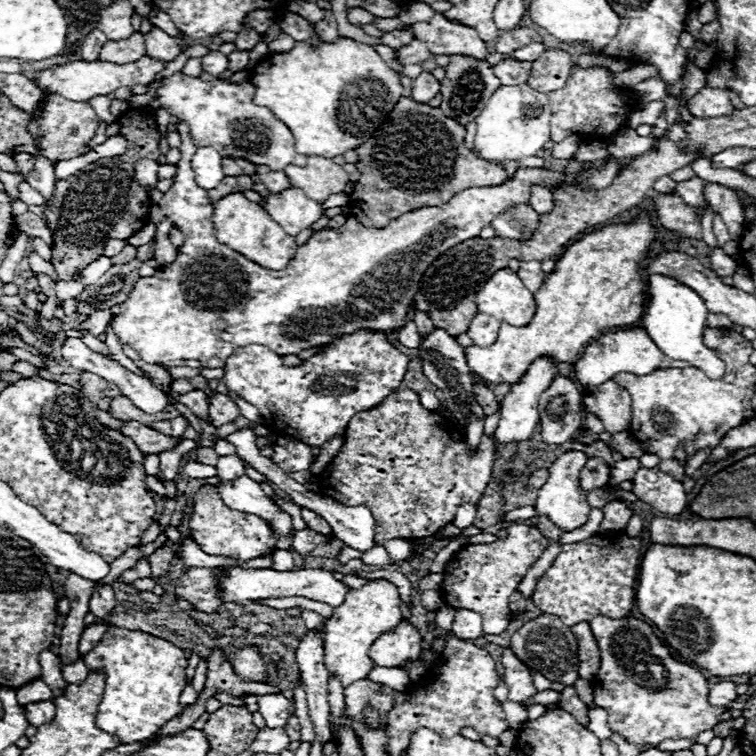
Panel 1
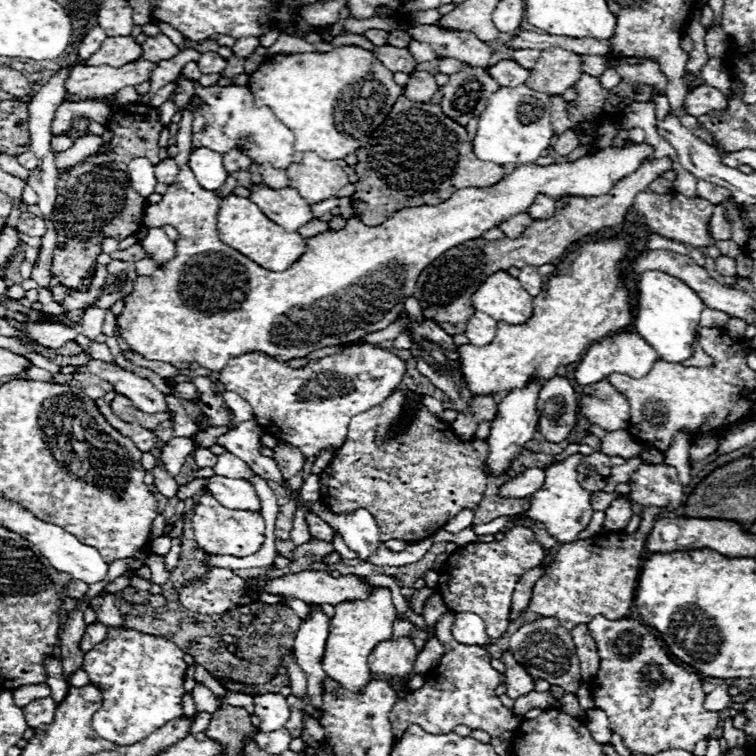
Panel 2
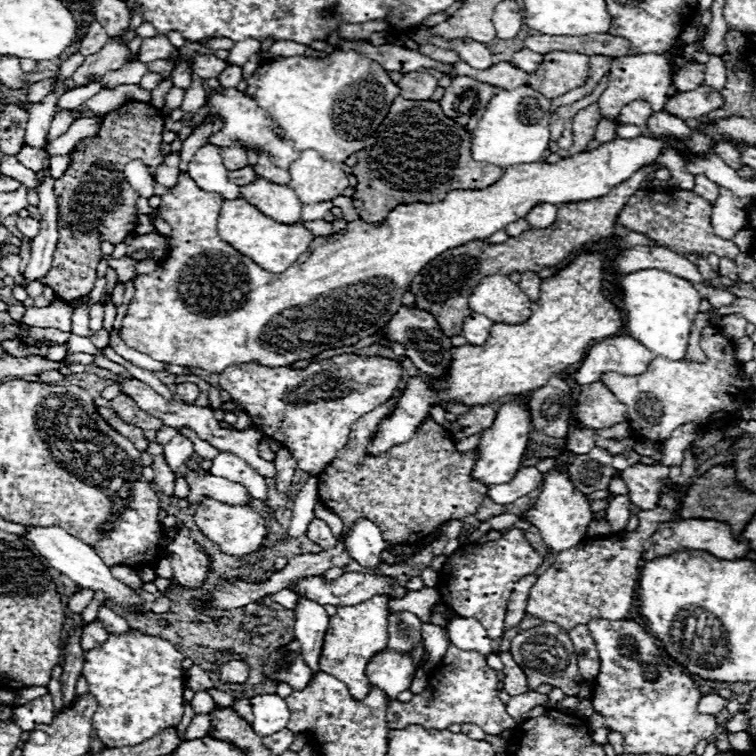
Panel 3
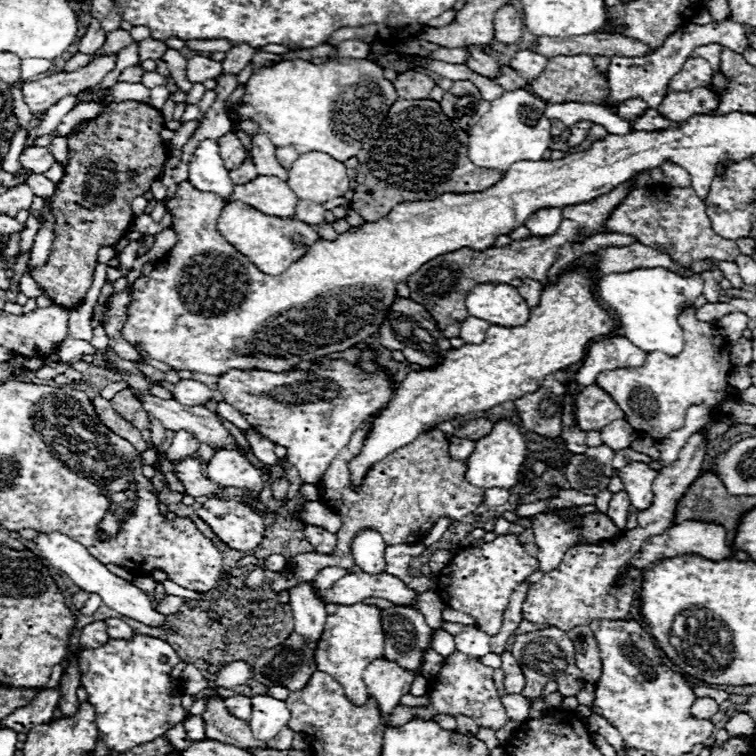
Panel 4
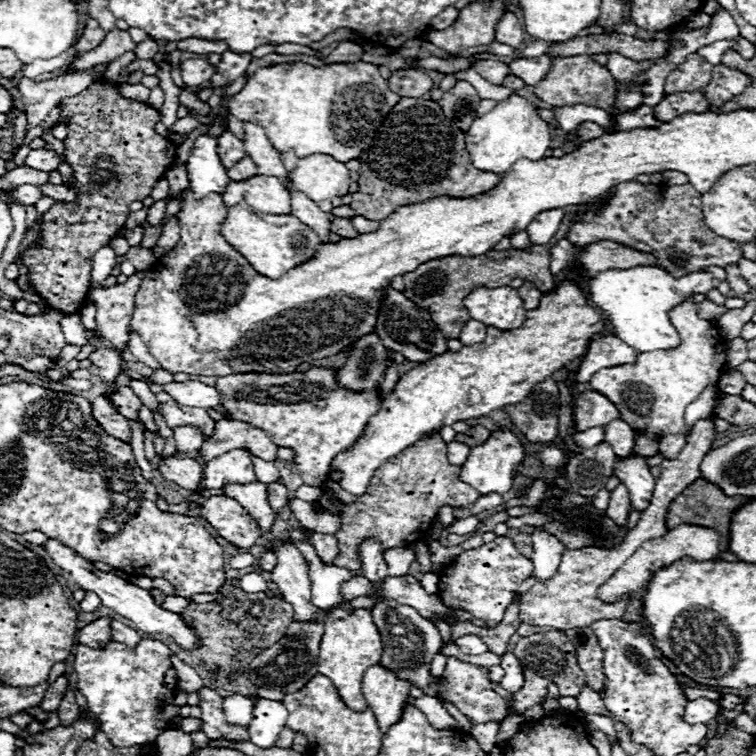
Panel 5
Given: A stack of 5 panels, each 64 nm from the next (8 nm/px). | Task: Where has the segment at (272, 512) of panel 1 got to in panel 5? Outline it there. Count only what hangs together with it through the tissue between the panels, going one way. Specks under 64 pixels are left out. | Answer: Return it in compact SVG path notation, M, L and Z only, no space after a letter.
M164 458L158 462L158 472L186 490L198 490L202 482L202 464L196 458Z

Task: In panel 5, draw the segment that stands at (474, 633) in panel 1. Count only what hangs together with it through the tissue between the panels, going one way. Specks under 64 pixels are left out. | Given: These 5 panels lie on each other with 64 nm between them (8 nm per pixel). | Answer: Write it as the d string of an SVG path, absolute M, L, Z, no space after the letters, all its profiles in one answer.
M466 634L466 636L460 636L456 640L456 646L460 648L462 654L468 654L468 656L478 656L482 652L486 652L486 644L478 638L478 636L472 636L472 634Z

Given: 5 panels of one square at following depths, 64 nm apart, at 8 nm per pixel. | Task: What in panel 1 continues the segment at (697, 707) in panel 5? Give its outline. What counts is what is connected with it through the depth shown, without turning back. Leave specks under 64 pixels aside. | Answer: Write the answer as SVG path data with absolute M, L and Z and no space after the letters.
M720 682L708 694L708 702L712 706L728 706L734 700L736 700L736 684L734 682Z

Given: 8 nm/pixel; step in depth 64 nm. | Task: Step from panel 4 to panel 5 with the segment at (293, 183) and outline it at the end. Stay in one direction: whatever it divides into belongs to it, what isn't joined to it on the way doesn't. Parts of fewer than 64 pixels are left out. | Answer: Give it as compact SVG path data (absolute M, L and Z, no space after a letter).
M326 154L300 158L298 168L288 174L288 180L314 202L346 196L350 188L348 168Z

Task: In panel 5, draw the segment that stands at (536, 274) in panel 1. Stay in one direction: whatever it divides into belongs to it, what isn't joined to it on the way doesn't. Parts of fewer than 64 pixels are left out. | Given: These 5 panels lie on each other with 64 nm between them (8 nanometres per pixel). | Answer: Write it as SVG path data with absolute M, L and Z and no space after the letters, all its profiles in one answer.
M524 282L520 288L518 288L518 292L520 292L520 296L522 296L522 300L524 300L524 306L526 306L526 310L532 310L532 308L536 308L538 304L540 304L540 298L542 298L542 294L540 294L540 290L532 284L532 282Z

